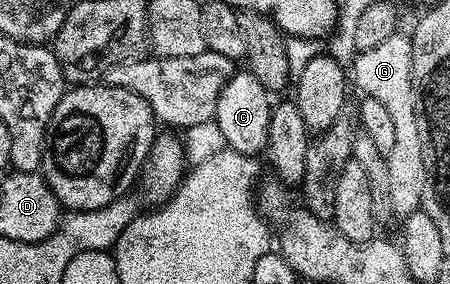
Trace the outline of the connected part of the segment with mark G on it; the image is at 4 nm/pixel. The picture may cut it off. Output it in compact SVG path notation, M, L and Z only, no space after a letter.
M396 33L385 37L381 45L377 45L368 51L360 51L356 54L354 62L350 64L349 75L357 86L363 90L362 94L369 99L381 101L385 110L393 121L393 141L387 160L387 197L386 202L391 203L393 210L399 217L405 217L411 211L420 210L423 190L427 184L427 170L425 169L425 157L423 156L424 136L421 134L421 116L415 101L415 82L411 79L411 66L413 65L413 45L410 34Z

